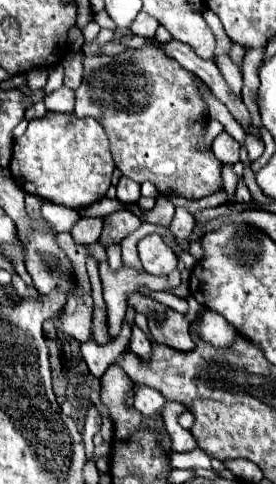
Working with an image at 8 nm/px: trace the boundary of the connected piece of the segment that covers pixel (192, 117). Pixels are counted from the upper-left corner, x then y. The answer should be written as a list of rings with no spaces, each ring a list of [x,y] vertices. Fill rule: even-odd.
[[[155,46],[127,50],[117,56],[85,56],[83,84],[75,90],[77,118],[95,118],[107,132],[115,166],[123,176],[143,184],[151,182],[165,196],[203,198],[221,190],[221,162],[203,148],[203,130],[209,122],[207,106],[197,94],[191,74]]]

